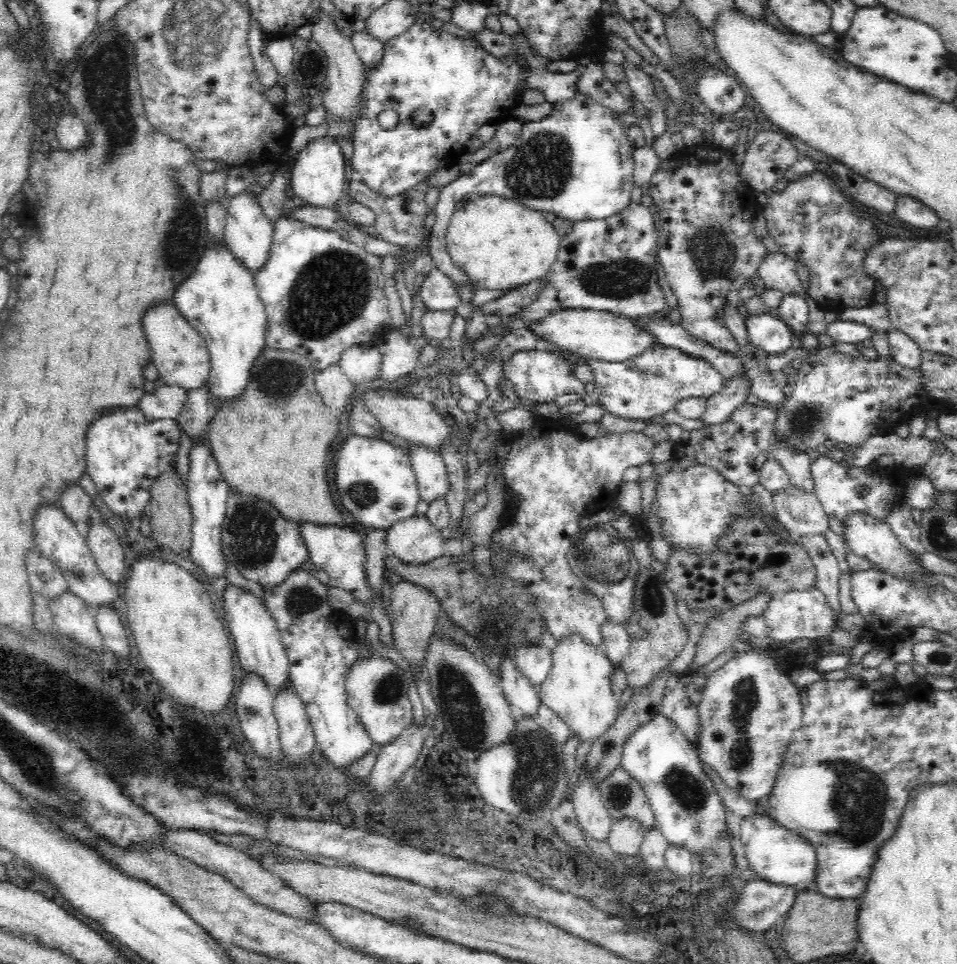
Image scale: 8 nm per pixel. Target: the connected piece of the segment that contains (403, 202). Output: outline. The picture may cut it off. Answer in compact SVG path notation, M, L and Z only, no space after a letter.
M350 182L350 198L356 204L364 204L368 208L374 210L376 222L374 222L374 230L378 232L378 236L390 244L396 244L400 248L408 248L408 250L416 250L422 252L422 240L424 240L424 222L428 218L430 208L426 206L426 192L430 190L430 186L426 182L420 182L418 186L412 186L410 192L402 192L396 194L392 198L380 196L376 192L372 192L364 182Z

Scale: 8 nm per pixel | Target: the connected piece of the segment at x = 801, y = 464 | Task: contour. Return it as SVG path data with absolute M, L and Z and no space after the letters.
M774 446L770 448L770 458L774 458L784 472L788 472L790 476L790 484L798 490L804 490L808 494L814 492L814 480L812 480L812 460L810 456L804 456L802 452L792 452L792 448L784 448L784 446Z

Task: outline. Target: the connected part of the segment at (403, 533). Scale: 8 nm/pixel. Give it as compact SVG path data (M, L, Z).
M412 516L410 520L402 520L402 522L394 524L390 530L386 530L386 544L392 552L392 556L396 560L400 560L400 564L410 564L410 566L430 564L432 560L444 556L442 554L444 542L446 542L446 532L436 530L426 516Z

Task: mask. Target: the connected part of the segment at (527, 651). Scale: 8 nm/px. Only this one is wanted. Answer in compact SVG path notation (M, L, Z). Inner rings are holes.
M520 646L516 650L516 670L526 676L532 686L540 686L552 670L552 652L542 646Z

